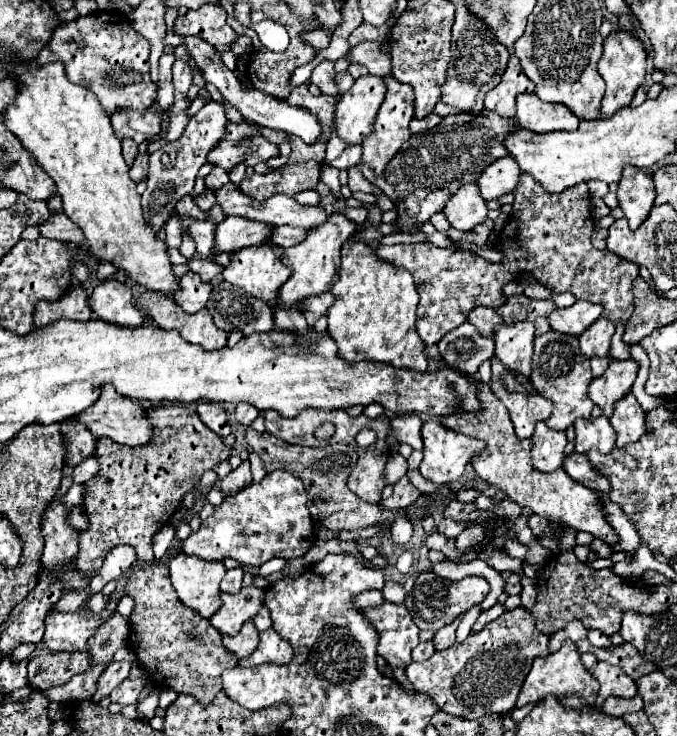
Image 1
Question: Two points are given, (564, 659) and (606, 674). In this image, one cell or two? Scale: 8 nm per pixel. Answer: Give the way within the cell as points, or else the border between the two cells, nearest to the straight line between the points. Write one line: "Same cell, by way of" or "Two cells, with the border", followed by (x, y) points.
Two cells, with the border (581, 654), (582, 665), (584, 665), (584, 667), (598, 680), (599, 683), (599, 691), (596, 695), (595, 707)

